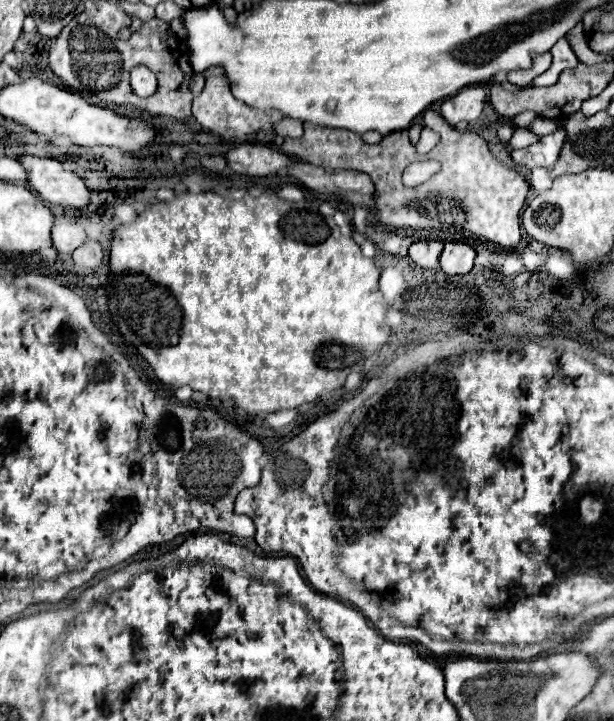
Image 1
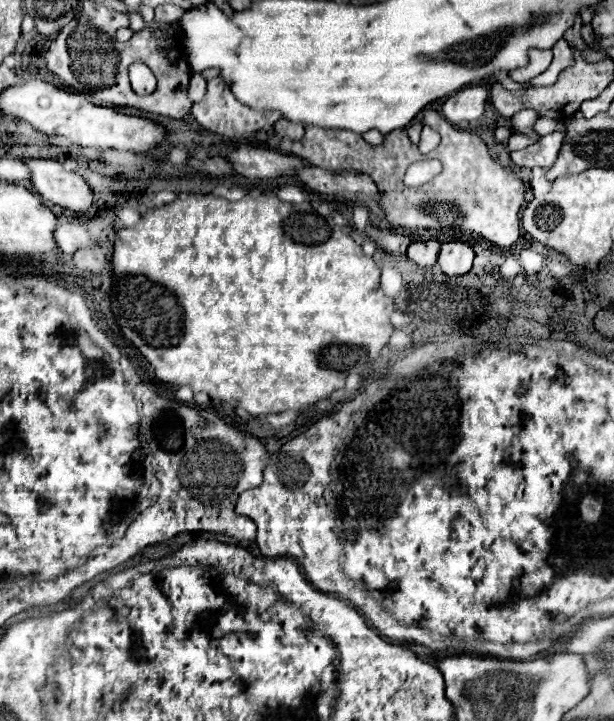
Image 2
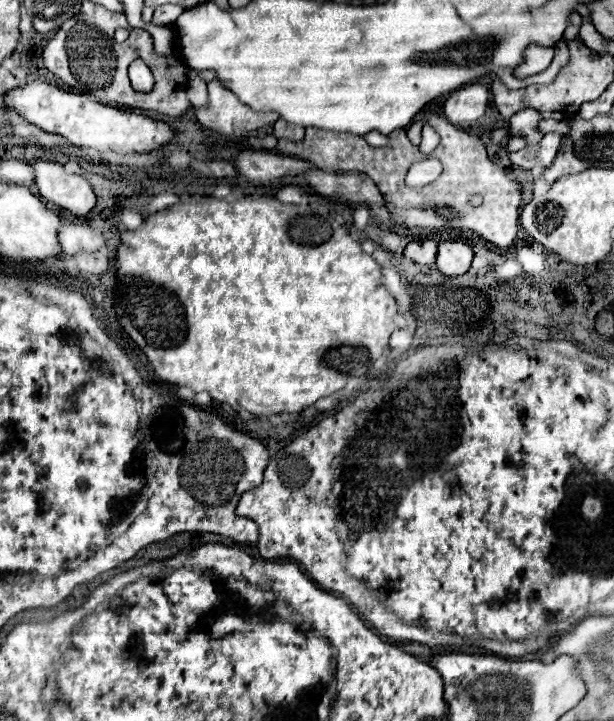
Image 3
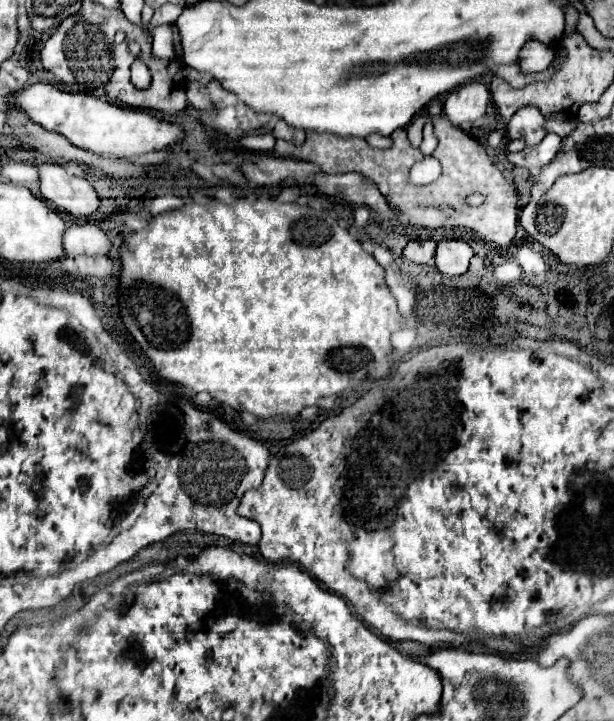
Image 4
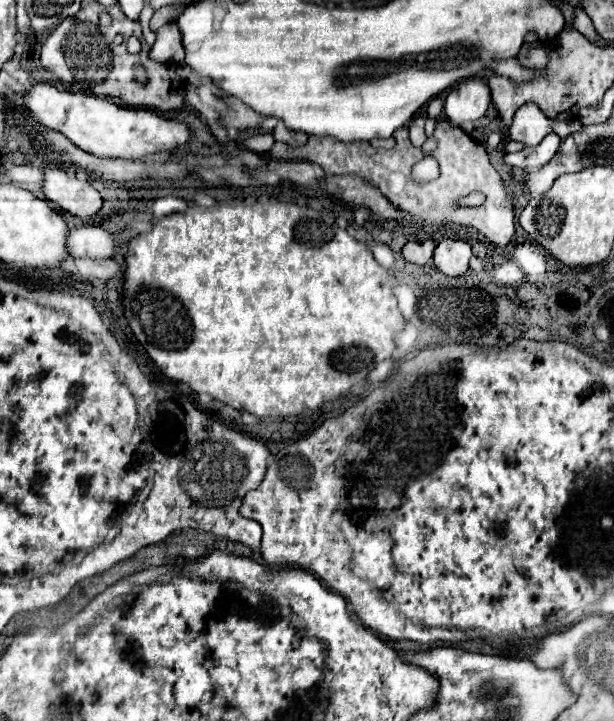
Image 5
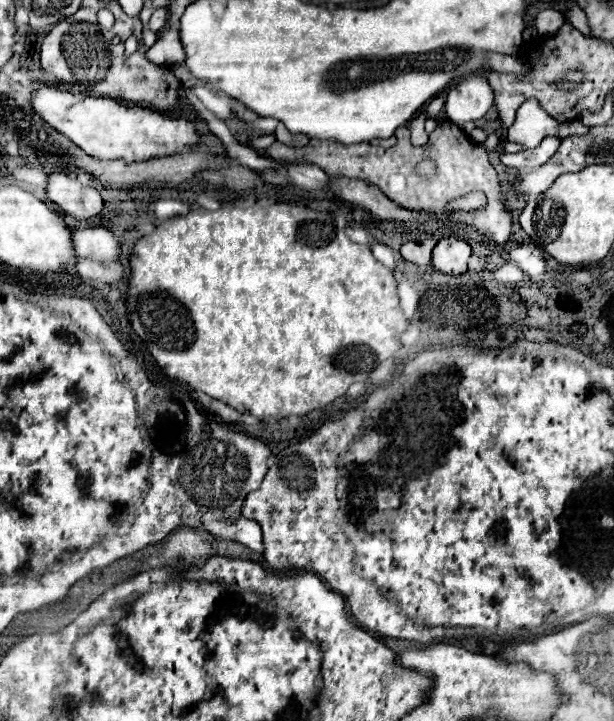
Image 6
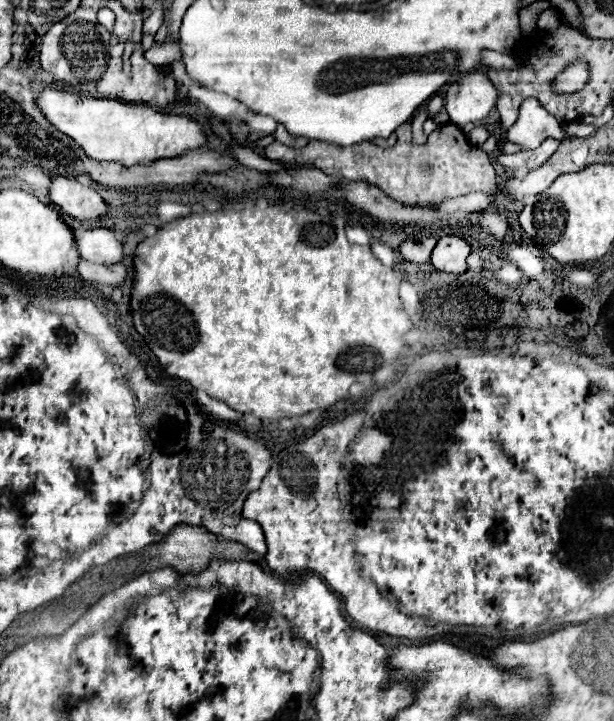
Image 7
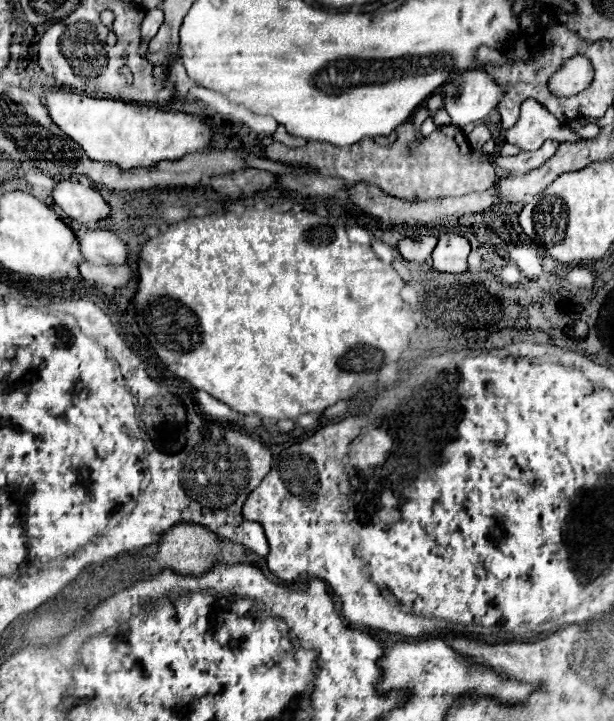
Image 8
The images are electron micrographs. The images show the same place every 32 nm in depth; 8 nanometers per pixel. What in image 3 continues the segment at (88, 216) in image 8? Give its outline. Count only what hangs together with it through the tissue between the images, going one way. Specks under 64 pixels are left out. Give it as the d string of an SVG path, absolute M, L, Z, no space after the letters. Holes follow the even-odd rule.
M34 162L36 186L46 202L52 202L76 216L86 216L96 208L96 194L86 178L66 174L62 164Z

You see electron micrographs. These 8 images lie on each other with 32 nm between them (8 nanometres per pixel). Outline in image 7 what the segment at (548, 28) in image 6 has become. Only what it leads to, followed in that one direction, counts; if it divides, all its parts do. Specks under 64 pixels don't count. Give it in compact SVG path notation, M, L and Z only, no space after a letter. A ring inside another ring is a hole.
M544 10L540 16L538 16L538 28L540 30L554 30L562 24L562 20L558 18L560 14L556 10Z

